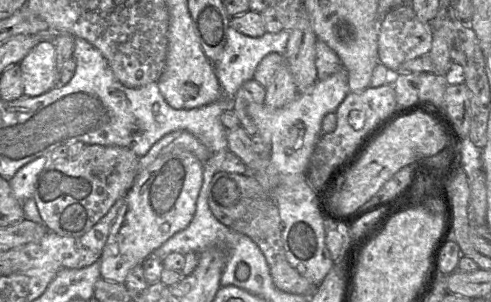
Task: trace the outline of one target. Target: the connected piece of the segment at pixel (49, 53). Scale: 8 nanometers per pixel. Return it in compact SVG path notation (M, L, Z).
M40 41L19 63L23 73L24 95L36 97L58 85L54 45Z

